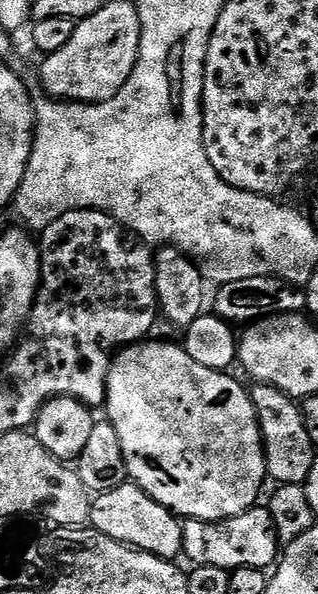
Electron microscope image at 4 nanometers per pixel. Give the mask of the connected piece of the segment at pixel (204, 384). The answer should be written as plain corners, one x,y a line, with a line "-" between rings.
144,340
133,346
122,347
112,357
107,377
107,400
105,403
107,414
105,414
105,418
106,421
113,424
113,428
117,432
117,440
121,440
121,452
125,456
130,481
141,487
149,496
153,496
153,500
157,500
157,504
169,508
183,520
196,518
206,522
216,522
222,518
232,518
251,509
260,501
259,493
263,490
263,482
268,481
268,476
265,452
263,451
263,433
259,427
259,417
248,387
246,385
243,387
237,379
230,378
232,376
230,373
204,368
202,364
197,364
197,360
193,360
193,356
189,356
182,345
170,346
167,342
151,341

